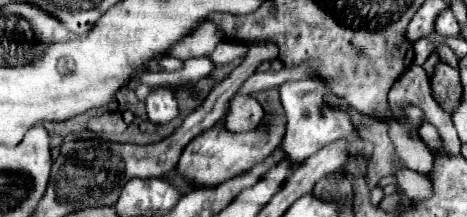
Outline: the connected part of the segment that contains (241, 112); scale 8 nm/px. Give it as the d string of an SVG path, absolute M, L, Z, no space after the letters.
M248 96L232 98L226 114L226 128L230 132L236 132L236 134L250 132L258 128L260 122L264 120L264 108L260 106L260 102L248 102L248 100L250 100Z

